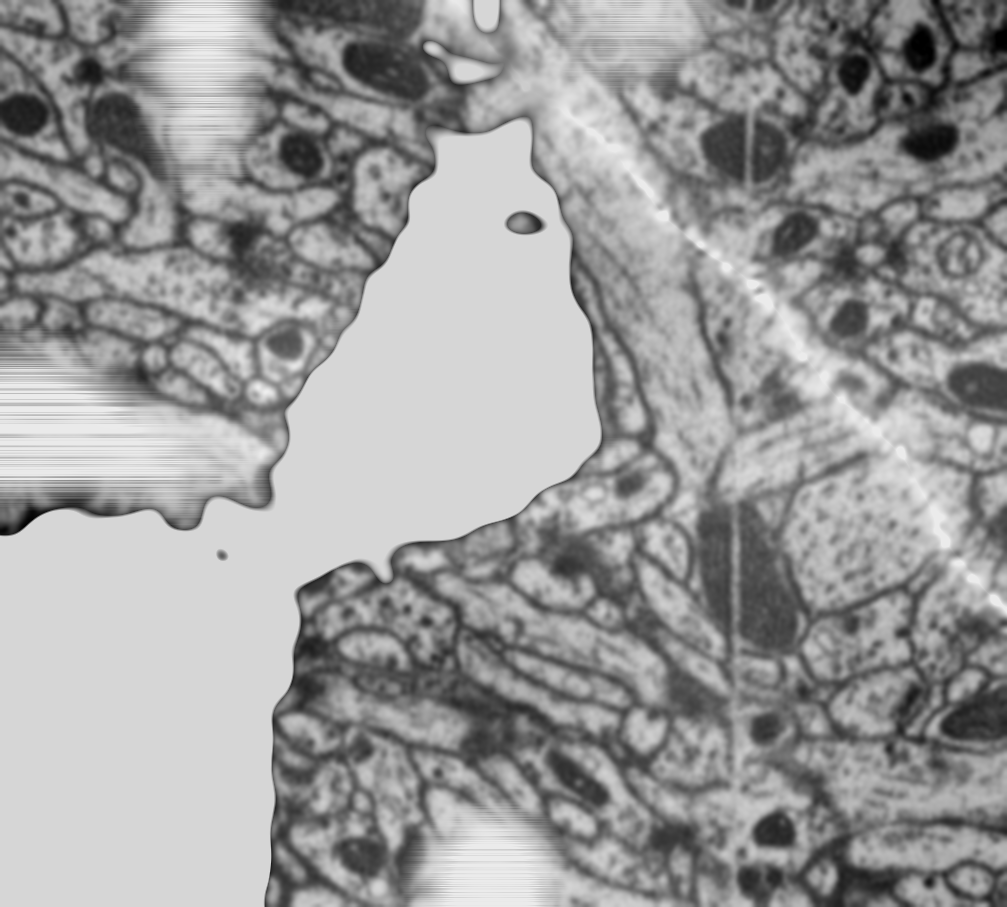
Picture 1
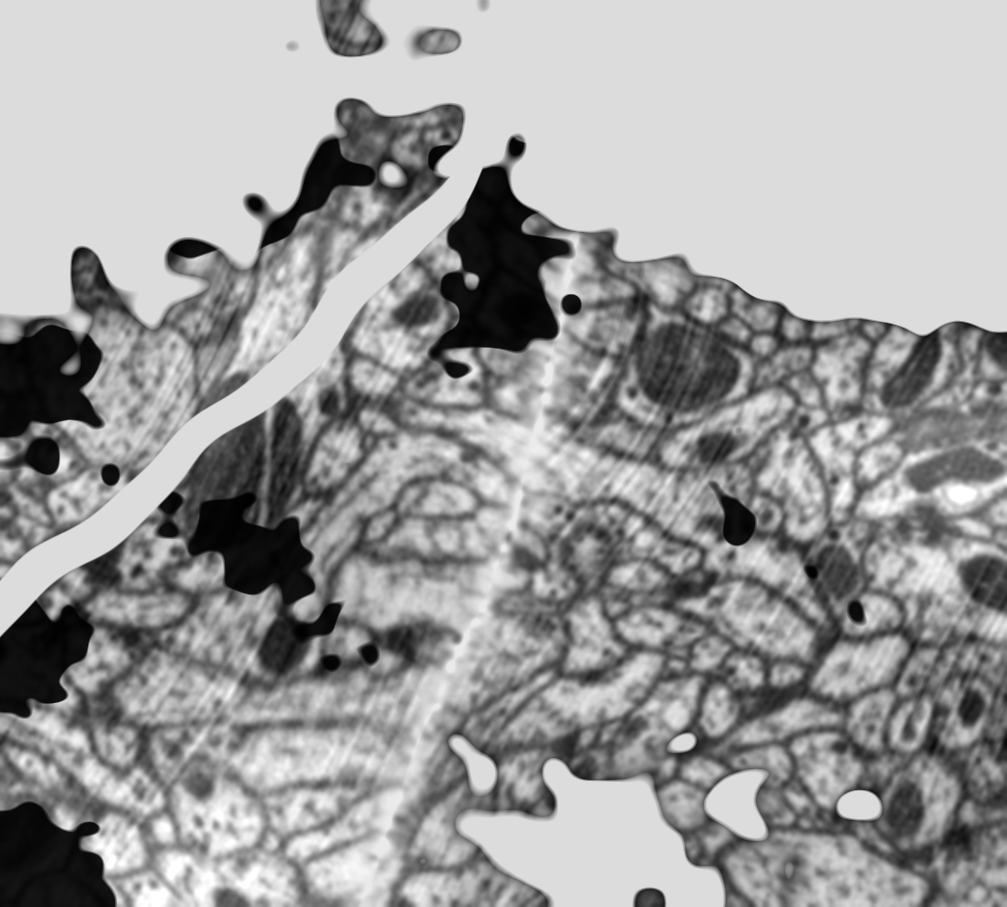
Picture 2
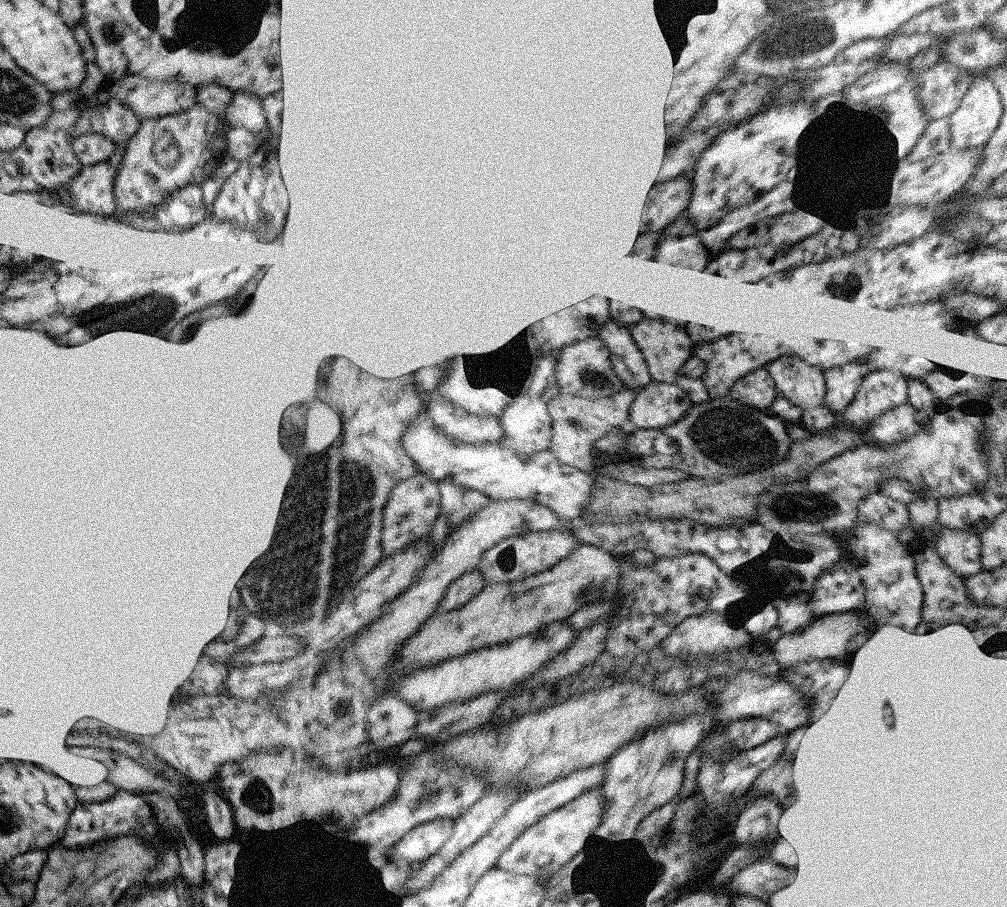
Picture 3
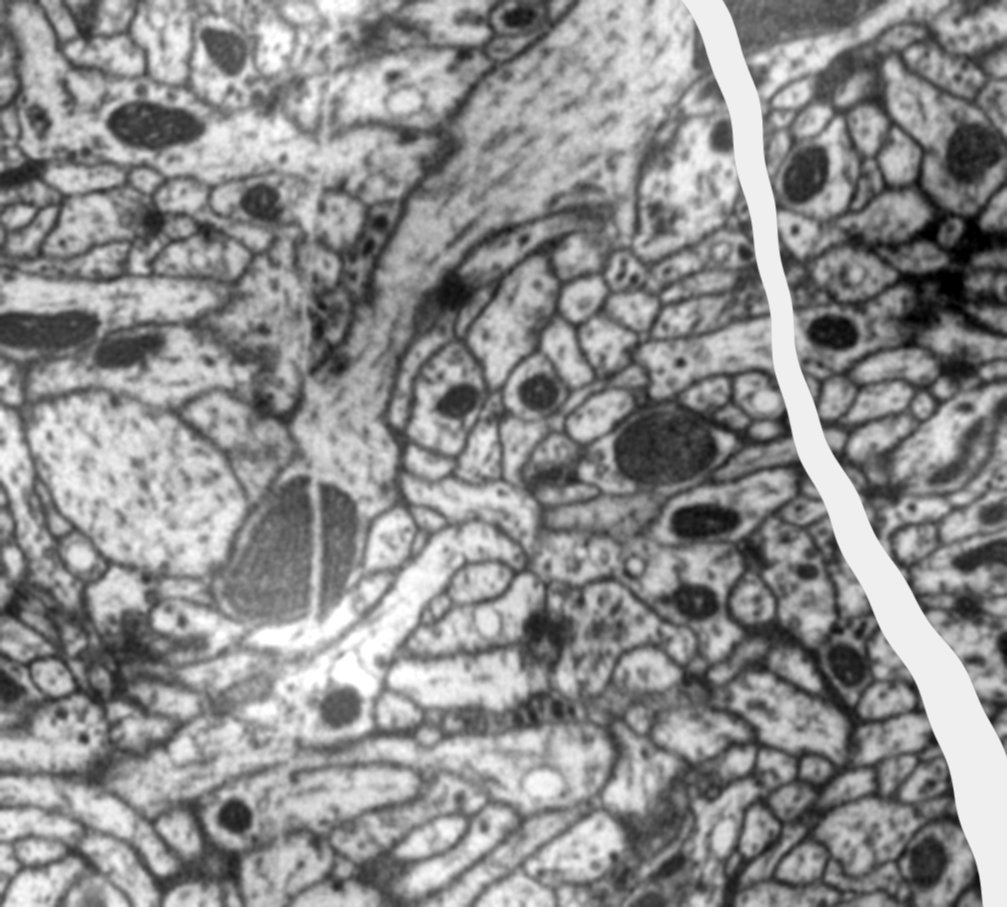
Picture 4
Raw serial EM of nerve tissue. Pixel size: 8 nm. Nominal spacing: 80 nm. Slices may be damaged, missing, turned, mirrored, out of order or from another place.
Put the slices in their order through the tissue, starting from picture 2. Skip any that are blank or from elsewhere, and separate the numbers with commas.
2, 4, 3, 1

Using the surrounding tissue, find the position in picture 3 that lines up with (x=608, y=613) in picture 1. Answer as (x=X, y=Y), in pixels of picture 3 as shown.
(x=464, y=586)

